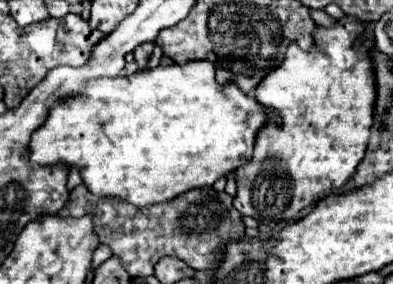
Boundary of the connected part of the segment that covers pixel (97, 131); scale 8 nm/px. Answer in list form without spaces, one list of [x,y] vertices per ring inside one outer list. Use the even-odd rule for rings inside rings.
[[[195,59],[169,67],[159,65],[133,75],[91,79],[79,95],[67,97],[51,107],[47,121],[31,137],[31,159],[39,165],[51,165],[55,161],[77,165],[83,183],[91,187],[95,195],[119,197],[135,207],[145,207],[163,203],[187,189],[209,187],[249,163],[259,129],[273,121],[273,117],[279,115],[243,93],[235,81],[227,81],[225,85],[217,83],[211,61]]]

